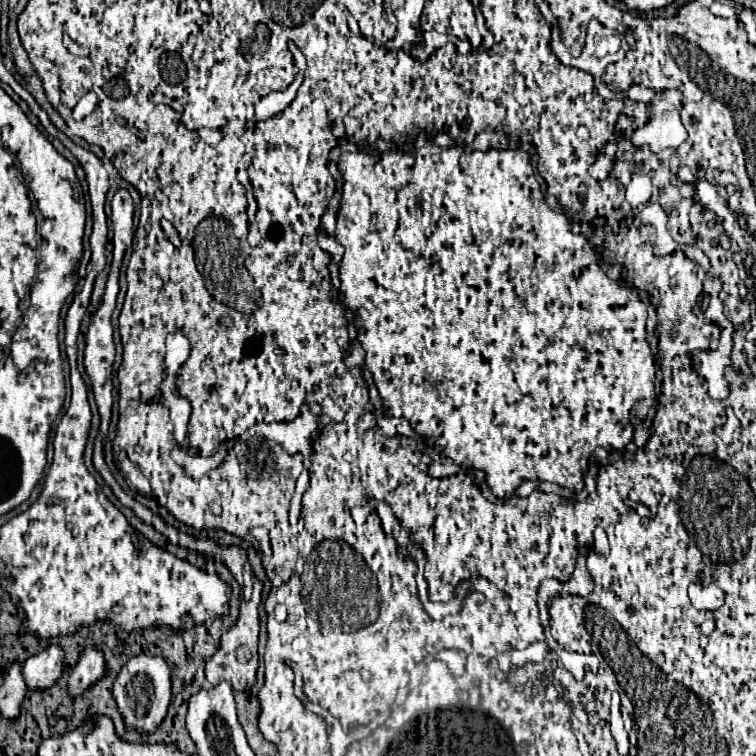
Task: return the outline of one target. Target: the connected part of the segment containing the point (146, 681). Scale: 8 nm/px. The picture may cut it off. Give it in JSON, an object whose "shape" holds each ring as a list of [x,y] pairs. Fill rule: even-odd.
{"shape":[[[135,656],[131,658],[119,672],[113,684],[113,698],[123,716],[125,728],[135,730],[139,734],[153,734],[163,718],[167,716],[167,708],[171,702],[171,670],[163,658],[153,656]]]}

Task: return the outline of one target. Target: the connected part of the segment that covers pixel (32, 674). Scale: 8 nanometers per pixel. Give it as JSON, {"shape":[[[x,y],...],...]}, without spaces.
{"shape":[[[49,646],[43,652],[31,656],[23,664],[23,678],[29,690],[49,690],[63,672],[61,646]]]}

